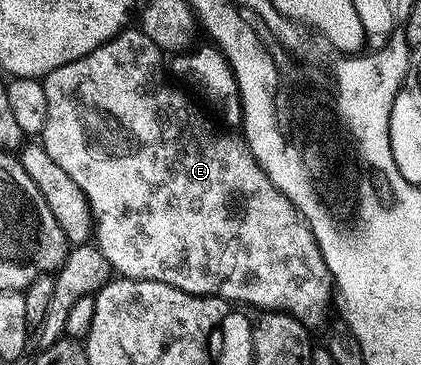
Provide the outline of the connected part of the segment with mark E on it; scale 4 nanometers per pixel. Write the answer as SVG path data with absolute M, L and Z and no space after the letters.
M128 27L104 45L98 45L89 55L73 63L65 63L65 67L57 67L57 71L50 73L43 81L45 99L49 99L49 115L45 119L41 134L43 150L47 152L49 159L53 159L53 163L57 163L57 167L63 168L69 174L69 179L73 179L73 183L77 183L81 191L85 191L95 216L94 240L109 259L116 274L132 281L165 283L198 297L222 297L232 303L240 301L243 305L252 305L255 311L290 313L301 324L306 325L308 330L316 331L315 329L326 323L327 316L331 313L331 296L336 296L337 288L309 223L299 212L299 208L272 183L266 170L255 158L255 152L247 145L246 137L238 132L235 134L227 129L218 129L187 98L186 91L178 89L167 78L163 58L165 53L139 27Z

